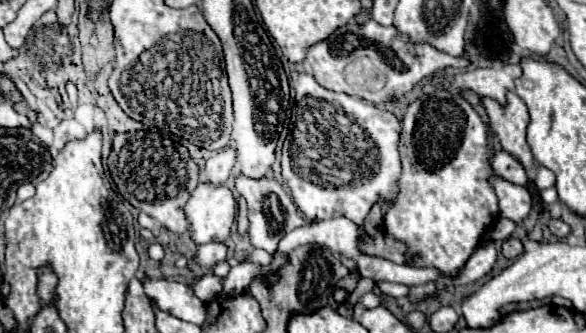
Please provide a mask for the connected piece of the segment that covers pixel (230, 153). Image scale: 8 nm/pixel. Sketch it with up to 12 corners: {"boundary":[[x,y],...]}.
{"boundary":[[222,148],[206,160],[200,180],[224,184],[236,150]]}

